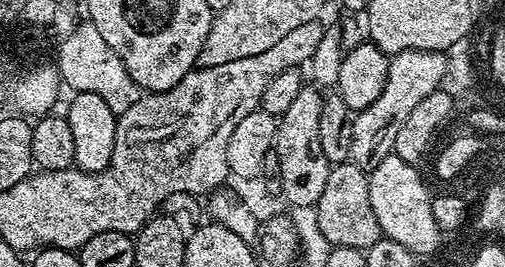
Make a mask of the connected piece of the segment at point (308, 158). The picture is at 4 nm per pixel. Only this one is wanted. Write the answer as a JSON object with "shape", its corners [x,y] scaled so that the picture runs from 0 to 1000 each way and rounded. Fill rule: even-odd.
{"shape":[[[604,322],[590,337],[582,382],[566,412],[566,427],[550,438],[547,472],[547,532],[554,648],[552,730],[578,779],[614,779],[638,742],[638,708],[646,697],[646,667],[653,667],[657,618],[638,562],[638,517],[630,502],[630,472],[638,457],[638,397],[644,363],[626,322]]]}

